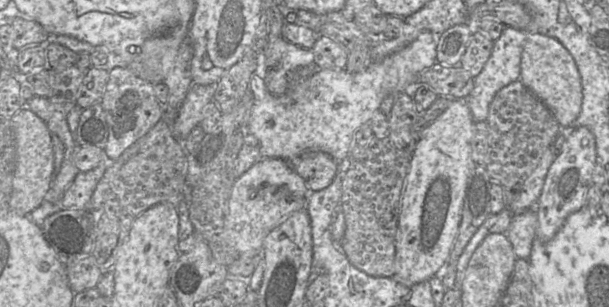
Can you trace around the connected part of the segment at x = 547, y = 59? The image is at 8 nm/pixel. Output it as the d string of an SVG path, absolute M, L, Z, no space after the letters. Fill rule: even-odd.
M527 33L519 80L544 103L562 129L572 128L582 107L581 77L572 55L557 39L540 33Z

